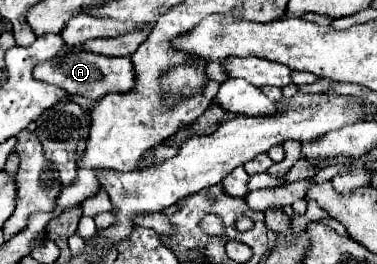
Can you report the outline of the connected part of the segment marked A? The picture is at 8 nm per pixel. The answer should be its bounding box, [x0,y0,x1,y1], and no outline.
[33,50,135,100]

